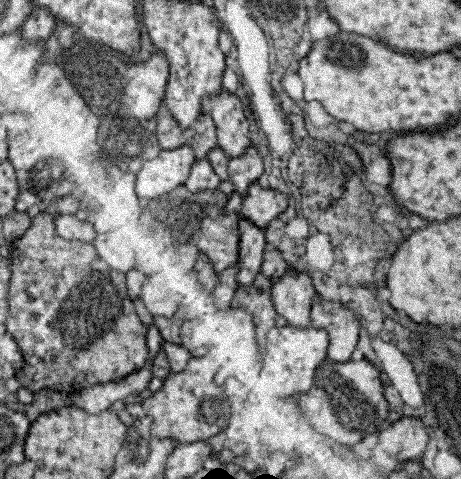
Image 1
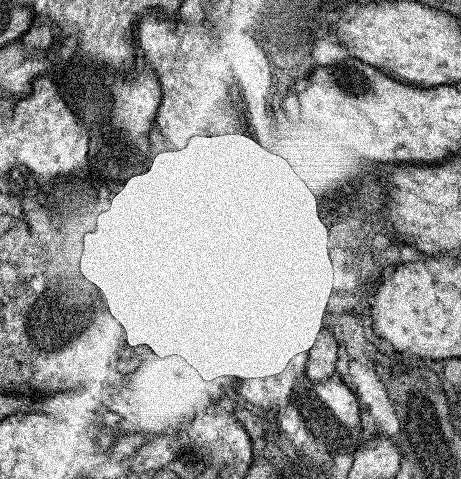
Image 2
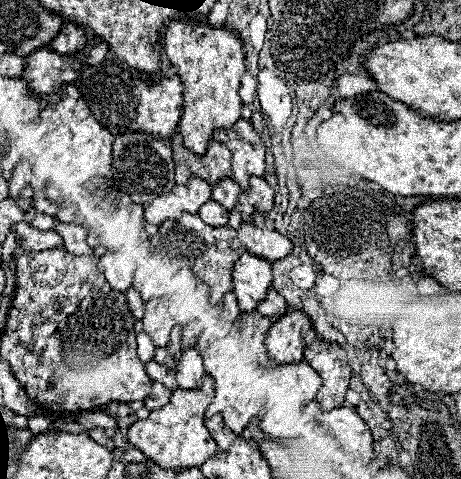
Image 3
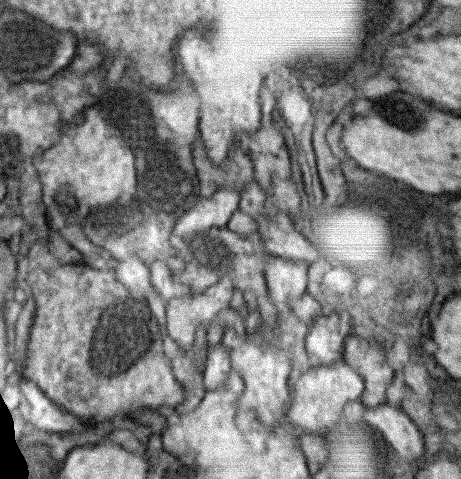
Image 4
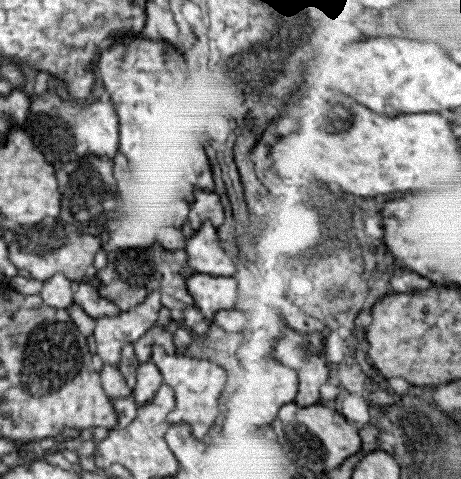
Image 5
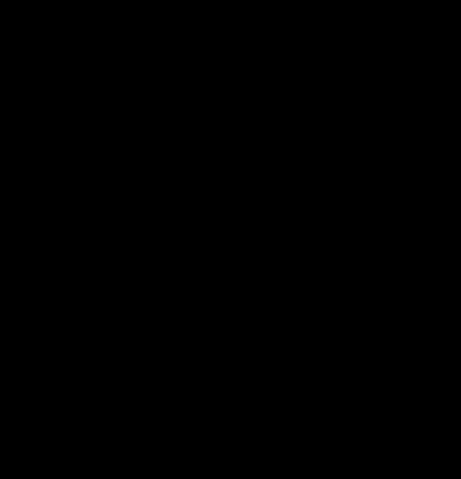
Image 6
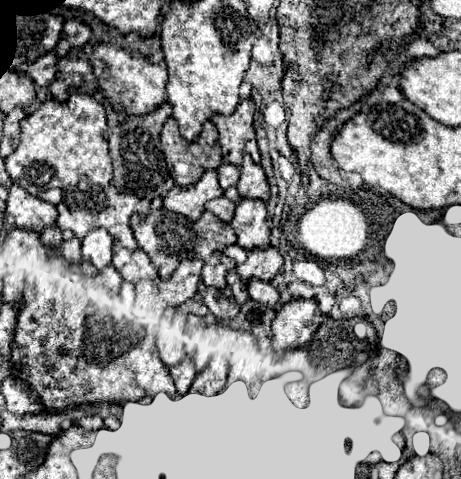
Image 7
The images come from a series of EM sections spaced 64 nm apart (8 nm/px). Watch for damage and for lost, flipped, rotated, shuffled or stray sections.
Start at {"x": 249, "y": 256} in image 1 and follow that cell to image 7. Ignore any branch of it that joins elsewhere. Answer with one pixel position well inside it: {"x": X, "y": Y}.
{"x": 264, "y": 264}

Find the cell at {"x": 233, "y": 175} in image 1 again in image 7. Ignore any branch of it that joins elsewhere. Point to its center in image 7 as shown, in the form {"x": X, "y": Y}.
{"x": 253, "y": 184}

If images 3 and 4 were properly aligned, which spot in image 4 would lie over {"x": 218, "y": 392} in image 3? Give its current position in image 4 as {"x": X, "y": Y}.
{"x": 247, "y": 393}

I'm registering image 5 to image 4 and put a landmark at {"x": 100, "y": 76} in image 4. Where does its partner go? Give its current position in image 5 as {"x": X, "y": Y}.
{"x": 21, "y": 101}

